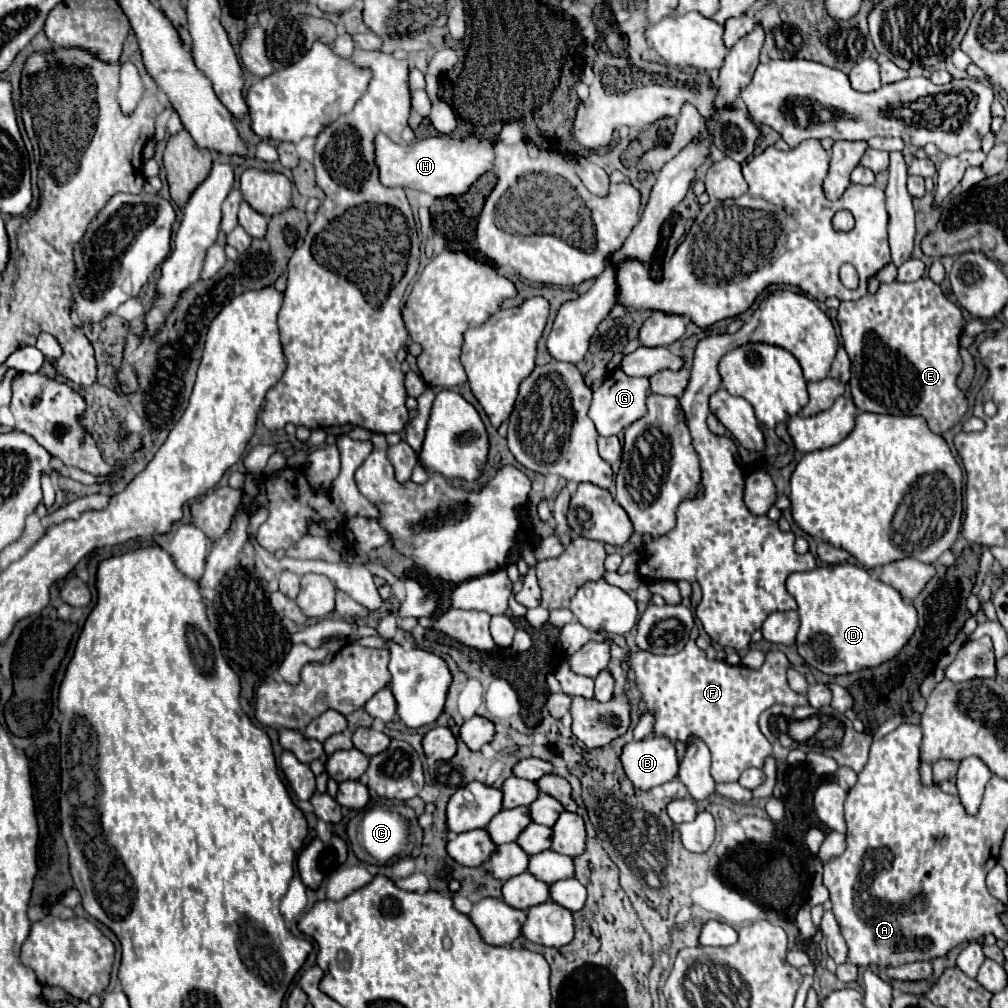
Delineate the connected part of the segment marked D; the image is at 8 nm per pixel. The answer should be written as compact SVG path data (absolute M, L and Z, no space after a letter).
M855 564L819 566L787 578L787 592L797 600L801 628L797 632L799 656L823 674L853 674L895 658L917 630L917 610L901 594L871 578Z

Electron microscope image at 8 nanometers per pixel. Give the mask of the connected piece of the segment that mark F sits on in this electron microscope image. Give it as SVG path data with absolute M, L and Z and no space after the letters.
M571 622L561 630L561 646L567 654L573 654L569 658L573 672L583 674L583 676L591 676L595 678L597 672L605 670L611 656L619 658L619 660L627 660L629 668L633 668L633 678L637 684L637 690L643 694L645 704L649 708L649 712L655 714L655 734L663 734L669 740L681 740L685 742L689 736L699 736L711 750L711 776L715 778L715 782L731 782L731 780L739 780L741 772L755 766L755 768L763 768L763 760L771 754L771 744L769 740L765 740L765 736L759 730L759 714L767 708L771 708L775 702L777 704L787 704L787 706L805 706L807 698L793 692L787 684L787 668L789 668L789 660L785 658L783 652L769 652L765 658L765 664L759 670L751 670L747 666L731 666L727 662L721 660L707 660L705 652L693 642L689 640L687 646L673 654L673 656L657 656L651 652L635 652L635 654L625 654L619 646L615 646L611 640L607 642L595 642L595 640L609 640L603 634L593 634L589 632L585 626L581 626L579 622Z

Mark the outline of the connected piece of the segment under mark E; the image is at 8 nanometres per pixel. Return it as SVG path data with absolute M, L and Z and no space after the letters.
M921 278L911 284L897 280L891 284L881 284L877 294L865 294L855 302L841 302L837 320L841 338L845 340L843 348L847 350L853 366L849 386L859 412L923 416L935 434L943 434L963 420L969 404L965 394L957 388L957 376L963 368L959 338L965 328L965 318L959 306L945 298L939 284L931 278Z

